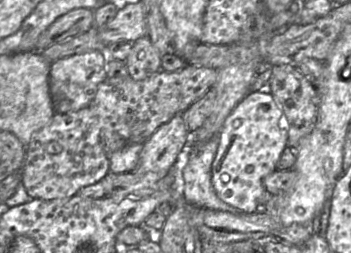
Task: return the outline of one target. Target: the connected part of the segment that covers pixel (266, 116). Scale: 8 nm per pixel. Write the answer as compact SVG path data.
M268 89L250 92L226 118L218 135L219 144L212 163L212 185L225 203L246 213L264 211L271 195L263 185L263 178L275 169L284 148L288 146L288 129L284 113Z

